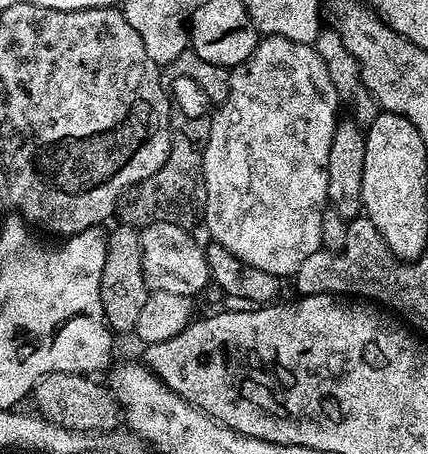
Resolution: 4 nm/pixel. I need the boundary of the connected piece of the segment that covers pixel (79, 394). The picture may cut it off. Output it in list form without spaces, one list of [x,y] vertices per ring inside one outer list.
[[[48,373],[33,388],[31,401],[34,401],[36,412],[51,423],[59,423],[59,427],[67,427],[71,431],[87,431],[88,433],[112,433],[123,421],[123,410],[117,403],[112,388],[104,389],[92,376],[83,373]]]

